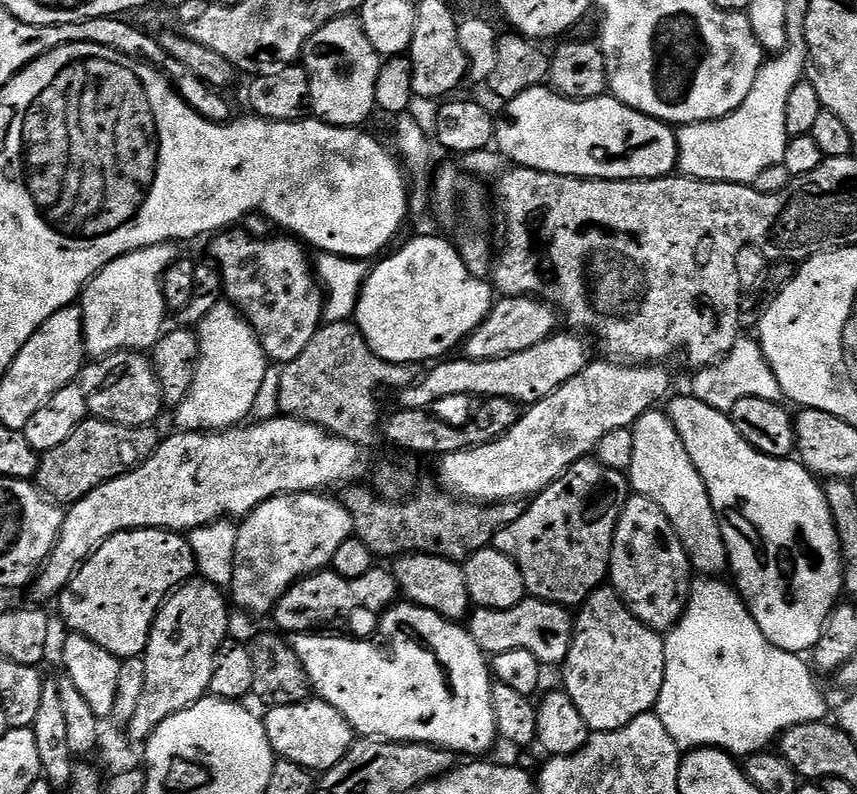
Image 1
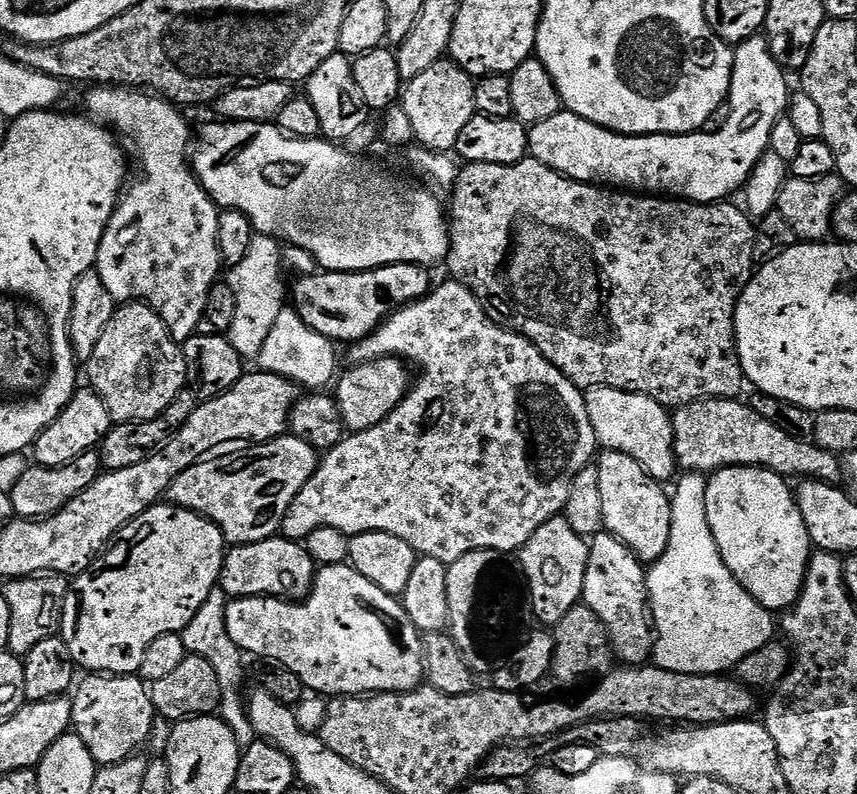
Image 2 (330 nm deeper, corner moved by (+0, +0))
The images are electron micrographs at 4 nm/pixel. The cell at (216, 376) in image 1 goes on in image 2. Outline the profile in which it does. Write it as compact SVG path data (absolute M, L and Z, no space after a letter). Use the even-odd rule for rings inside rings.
M263 234L255 235L251 241L252 245L246 252L246 258L242 258L242 262L233 264L230 268L233 276L230 283L238 302L238 314L234 316L234 322L226 333L228 340L238 350L240 356L245 358L258 356L276 320L286 308L284 280L280 277L280 270L282 271L281 241L277 237Z

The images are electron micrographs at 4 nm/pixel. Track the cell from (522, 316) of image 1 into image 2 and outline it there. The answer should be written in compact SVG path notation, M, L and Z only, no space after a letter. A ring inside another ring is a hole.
M383 356L351 365L348 373L335 381L334 399L344 418L349 433L365 432L381 424L408 396L414 376L408 373L409 365L398 356Z

